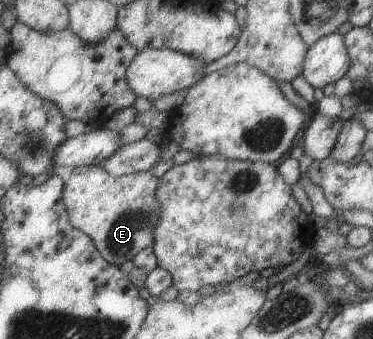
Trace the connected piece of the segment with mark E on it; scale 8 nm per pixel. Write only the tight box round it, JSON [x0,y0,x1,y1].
[63,164,160,266]

